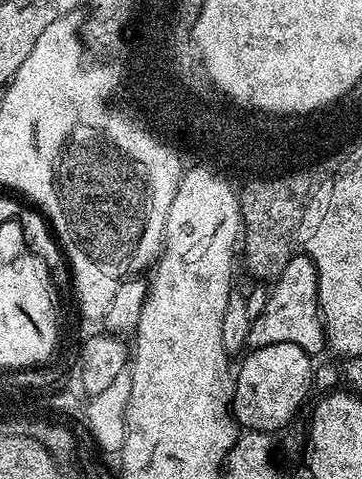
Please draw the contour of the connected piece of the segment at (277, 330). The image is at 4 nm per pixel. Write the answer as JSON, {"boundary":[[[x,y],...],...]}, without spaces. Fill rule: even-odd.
{"boundary":[[[295,253],[294,258],[284,264],[284,272],[272,283],[264,312],[250,323],[247,347],[259,350],[268,344],[296,344],[296,348],[304,348],[311,356],[327,349],[322,315],[318,313],[318,273],[307,254]]]}

